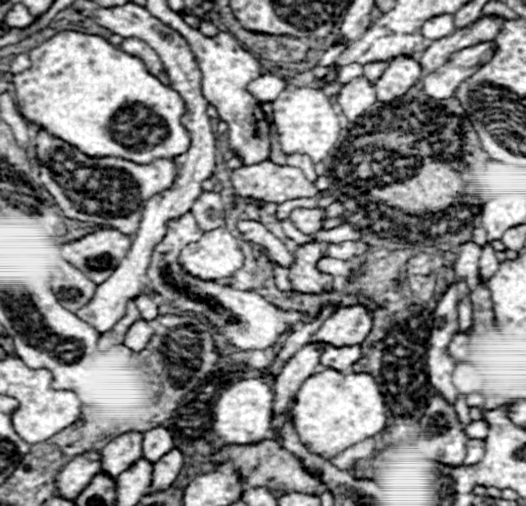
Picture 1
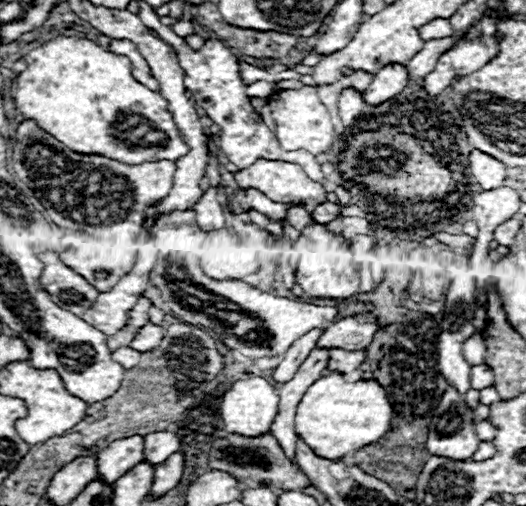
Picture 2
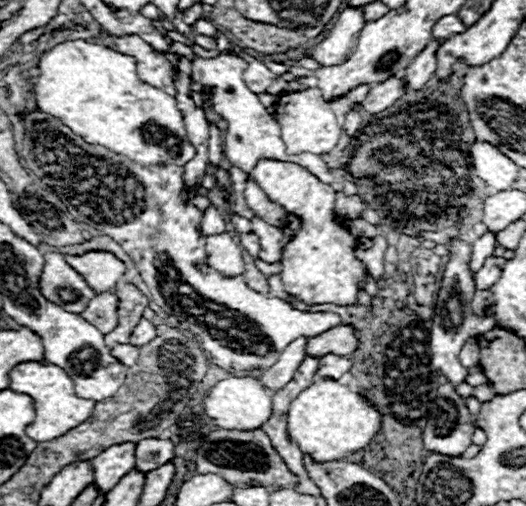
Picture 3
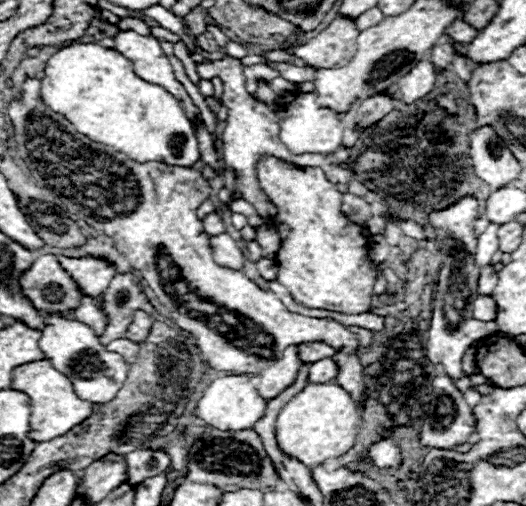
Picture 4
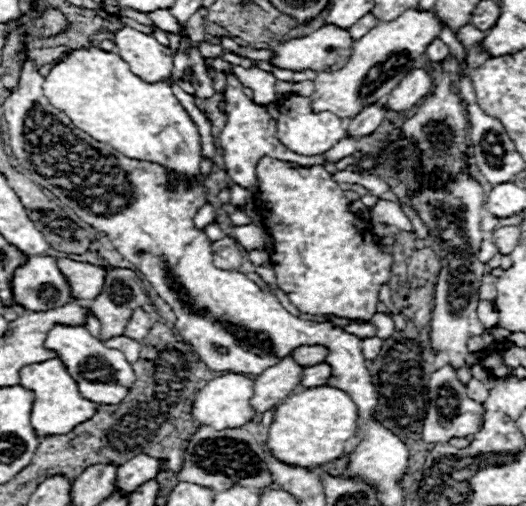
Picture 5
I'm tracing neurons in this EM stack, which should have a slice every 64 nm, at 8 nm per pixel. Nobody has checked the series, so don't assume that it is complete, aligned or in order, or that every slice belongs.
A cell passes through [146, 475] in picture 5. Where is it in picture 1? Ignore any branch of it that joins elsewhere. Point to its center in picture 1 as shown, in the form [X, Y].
[157, 443]

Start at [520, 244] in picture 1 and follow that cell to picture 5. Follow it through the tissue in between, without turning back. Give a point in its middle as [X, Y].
[507, 238]

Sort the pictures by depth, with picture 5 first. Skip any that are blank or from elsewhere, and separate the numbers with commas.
5, 4, 3, 2, 1

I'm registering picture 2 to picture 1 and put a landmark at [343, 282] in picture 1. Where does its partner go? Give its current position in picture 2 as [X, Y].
[356, 277]

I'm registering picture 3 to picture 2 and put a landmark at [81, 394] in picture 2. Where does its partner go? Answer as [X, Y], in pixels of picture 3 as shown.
[83, 393]

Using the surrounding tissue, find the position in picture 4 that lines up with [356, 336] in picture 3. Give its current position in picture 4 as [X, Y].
[353, 337]

